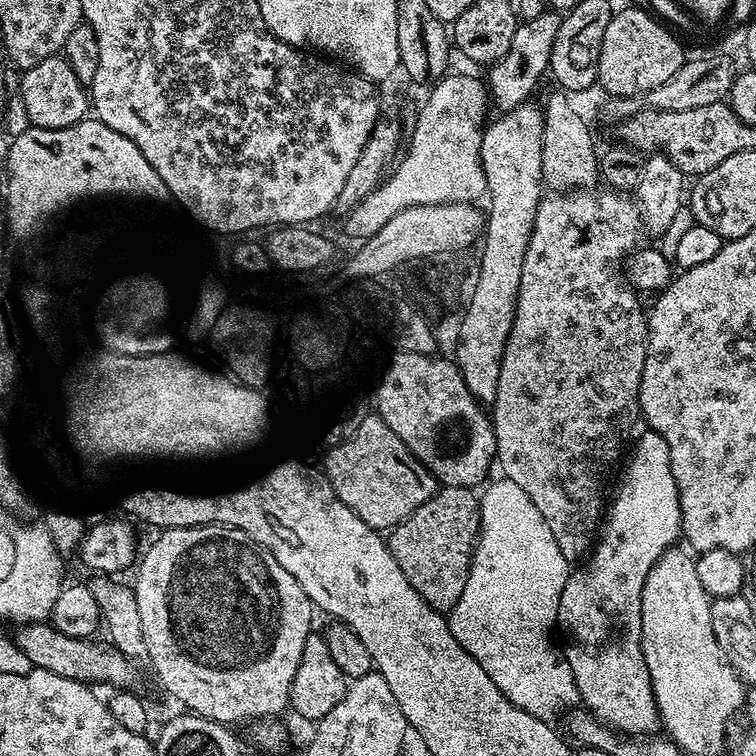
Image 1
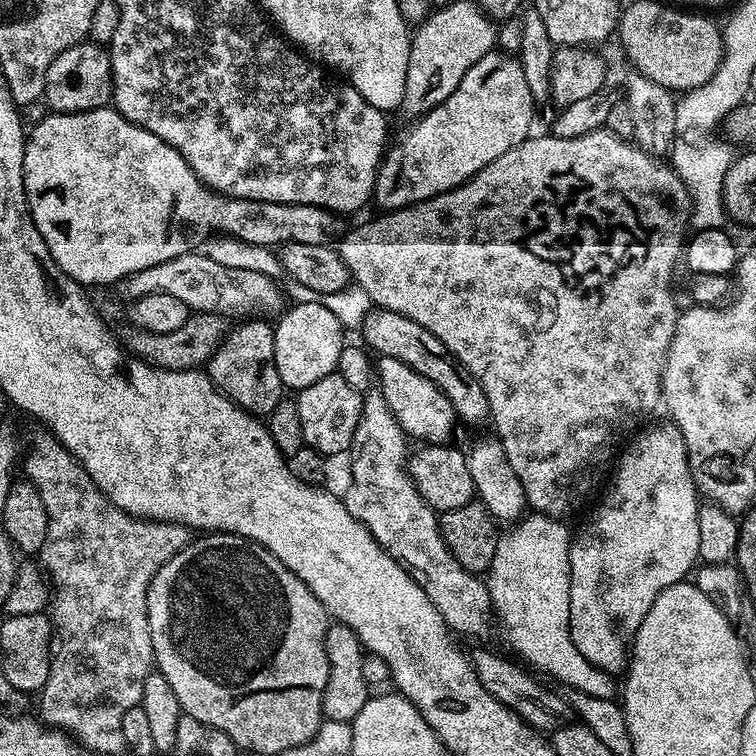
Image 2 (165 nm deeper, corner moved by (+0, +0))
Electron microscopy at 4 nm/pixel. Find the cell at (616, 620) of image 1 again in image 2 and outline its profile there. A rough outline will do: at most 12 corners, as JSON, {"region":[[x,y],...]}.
{"region":[[645,427],[570,554],[570,638],[609,674],[697,567],[682,430]]}

